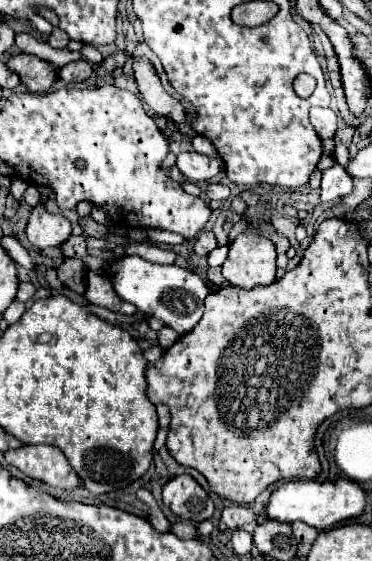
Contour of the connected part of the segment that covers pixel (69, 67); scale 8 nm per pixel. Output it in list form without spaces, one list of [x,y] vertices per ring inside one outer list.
[[[78,60],[78,62],[68,62],[66,66],[60,68],[58,76],[64,82],[84,82],[88,76],[92,74],[92,66],[86,60]]]

